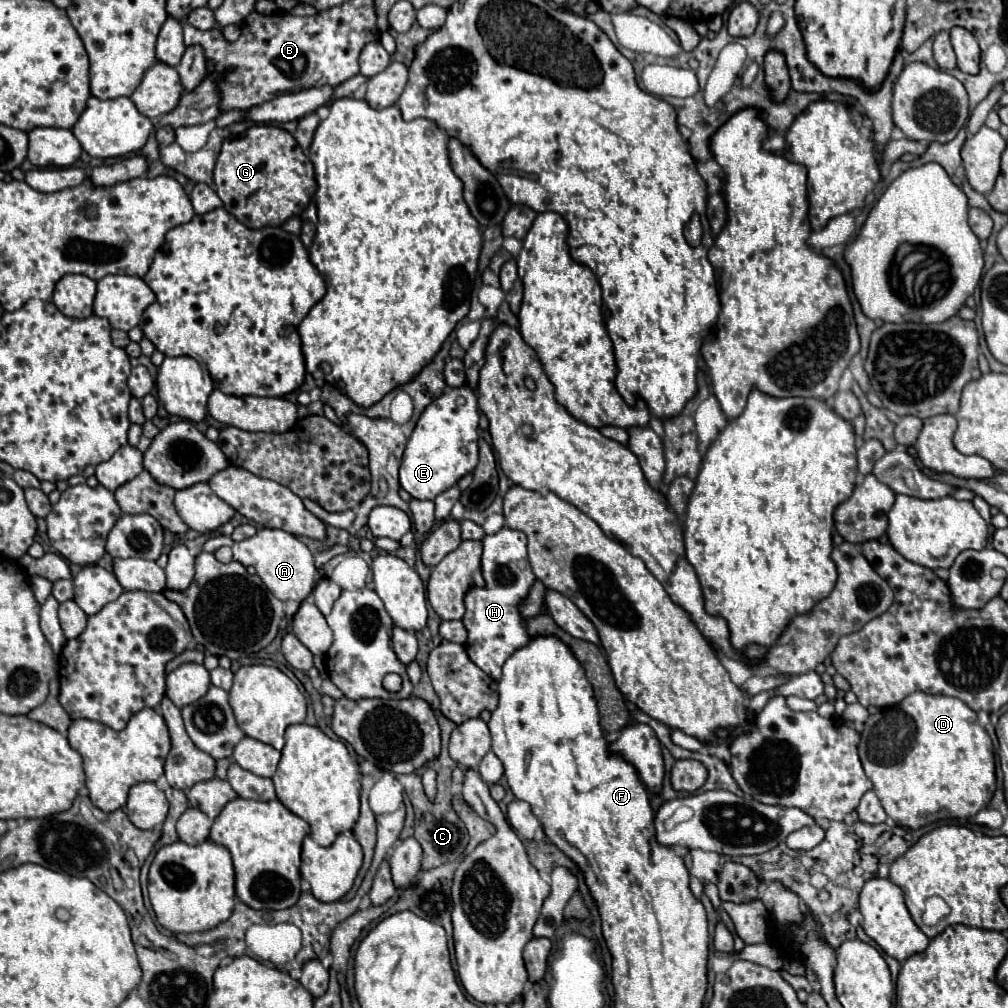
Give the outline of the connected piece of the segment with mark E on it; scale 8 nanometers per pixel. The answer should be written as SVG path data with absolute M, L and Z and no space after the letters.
M462 385L458 389L446 389L436 401L432 401L424 413L420 415L414 433L408 439L402 465L400 465L400 485L414 499L436 499L436 495L444 493L452 485L456 485L466 473L470 473L478 463L478 401L476 393Z

